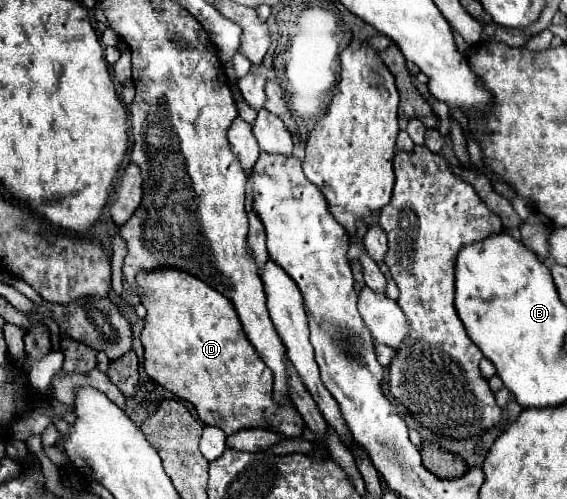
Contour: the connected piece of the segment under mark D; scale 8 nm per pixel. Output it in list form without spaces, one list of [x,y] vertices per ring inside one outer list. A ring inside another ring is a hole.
[[[158,268],[136,276],[146,320],[140,334],[144,346],[144,370],[166,390],[194,404],[202,424],[220,428],[226,436],[244,428],[270,428],[284,436],[302,436],[304,422],[294,406],[280,406],[272,400],[272,372],[262,362],[250,340],[246,338],[232,302],[210,288],[206,282],[178,268]]]

